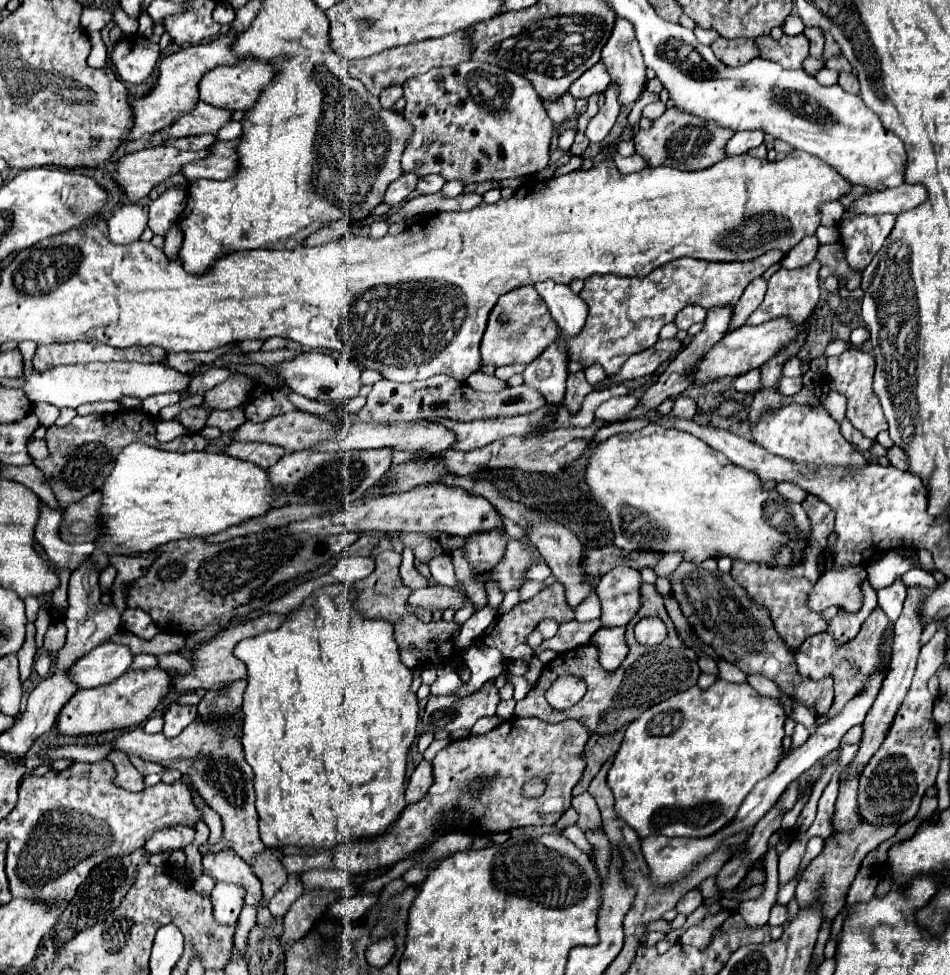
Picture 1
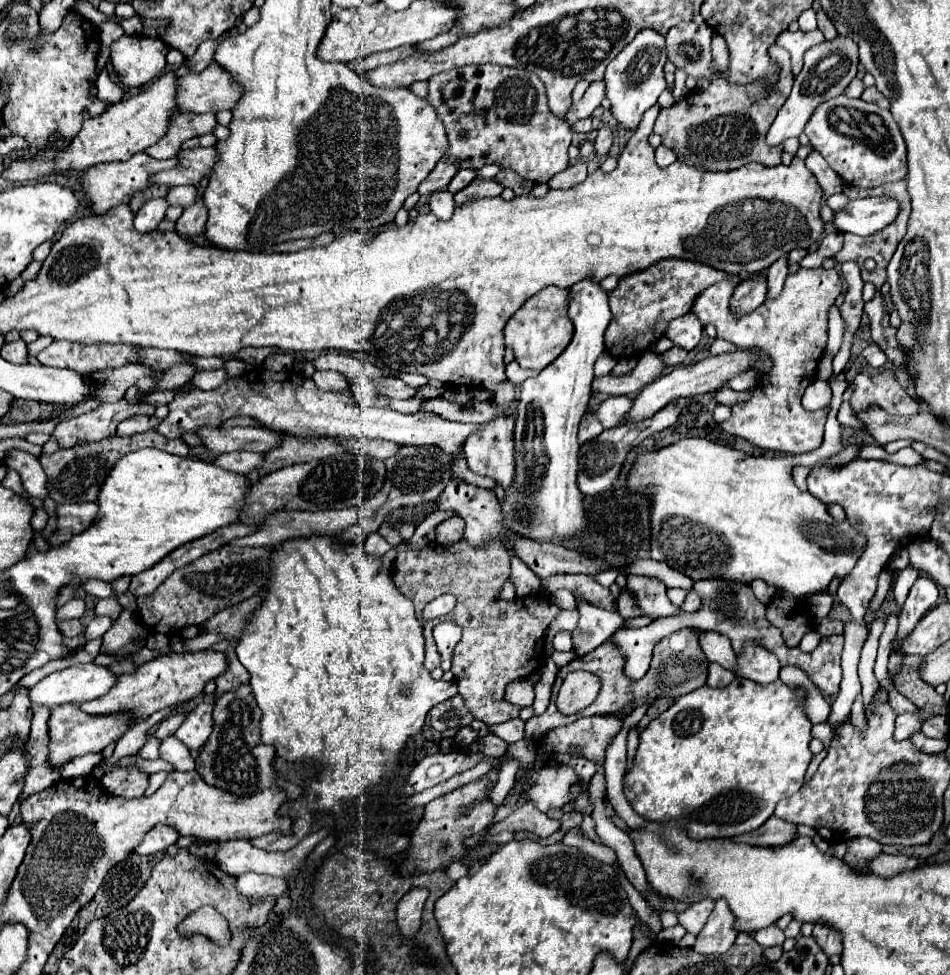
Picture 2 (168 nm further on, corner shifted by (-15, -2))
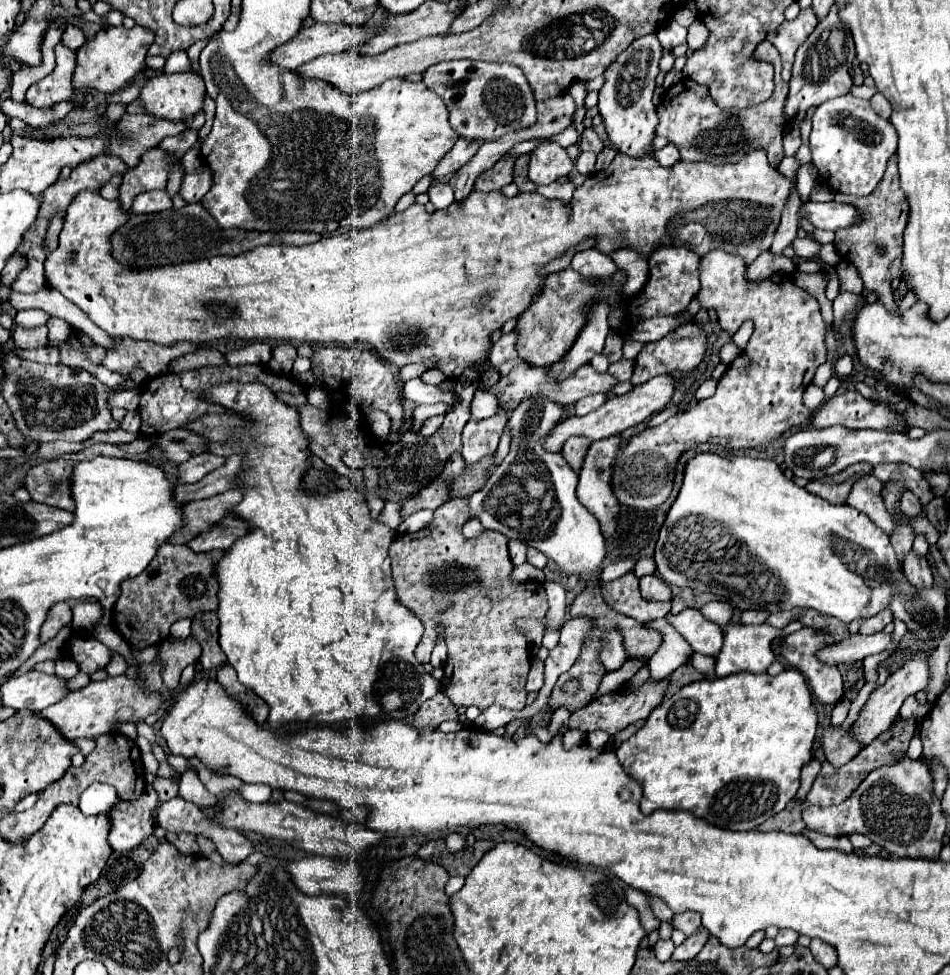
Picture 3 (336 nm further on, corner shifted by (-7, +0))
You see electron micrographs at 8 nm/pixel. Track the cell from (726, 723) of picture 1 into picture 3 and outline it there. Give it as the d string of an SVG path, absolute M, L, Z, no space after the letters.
M785 669L771 677L749 671L723 679L703 679L681 687L663 701L645 725L619 749L617 759L625 773L643 787L639 809L643 815L655 809L691 811L715 827L731 831L751 831L787 807L799 789L803 765L813 759L813 739L817 731L817 709L811 701L809 685L797 669Z

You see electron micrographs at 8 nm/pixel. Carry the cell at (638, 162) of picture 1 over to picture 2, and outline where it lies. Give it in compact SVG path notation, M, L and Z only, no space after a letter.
M659 145L657 149L655 149L655 161L657 161L657 165L661 167L661 169L665 169L665 167L669 167L671 163L675 163L675 153L671 151L671 149L667 149L667 147L663 147L663 145Z

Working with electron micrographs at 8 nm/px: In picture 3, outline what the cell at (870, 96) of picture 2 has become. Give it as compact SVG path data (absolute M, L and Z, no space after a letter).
M877 93L873 99L871 99L871 105L873 105L873 109L875 109L875 113L879 115L879 117L883 117L883 119L889 119L891 117L891 103L881 95L881 93Z

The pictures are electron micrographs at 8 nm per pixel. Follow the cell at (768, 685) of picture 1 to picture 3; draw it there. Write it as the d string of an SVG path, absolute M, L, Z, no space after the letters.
M793 621L786 627L779 629L771 625L731 625L727 623L723 629L723 647L721 653L717 655L715 663L715 677L727 677L731 673L739 671L749 671L749 673L765 673L765 669L775 661L775 655L771 651L771 641L773 637L787 636L803 628L799 621Z

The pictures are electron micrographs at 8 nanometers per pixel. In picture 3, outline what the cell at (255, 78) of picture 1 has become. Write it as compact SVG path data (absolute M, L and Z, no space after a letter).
M163 73L151 77L139 91L139 101L147 115L155 119L181 121L203 109L205 85L195 73Z

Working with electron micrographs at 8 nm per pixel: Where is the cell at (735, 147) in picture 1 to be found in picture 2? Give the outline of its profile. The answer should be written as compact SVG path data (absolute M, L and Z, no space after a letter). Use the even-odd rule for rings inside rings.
M839 35L835 41L823 41L819 47L811 47L805 55L805 65L803 65L801 73L795 77L795 85L793 85L789 99L783 103L773 125L767 131L765 143L781 145L783 141L787 141L791 137L799 137L803 133L803 127L805 127L811 111L819 103L823 103L823 99L841 95L845 91L845 87L849 85L849 81L855 77L855 73L857 73L857 47L849 37ZM831 61L833 61L833 65L827 65Z

